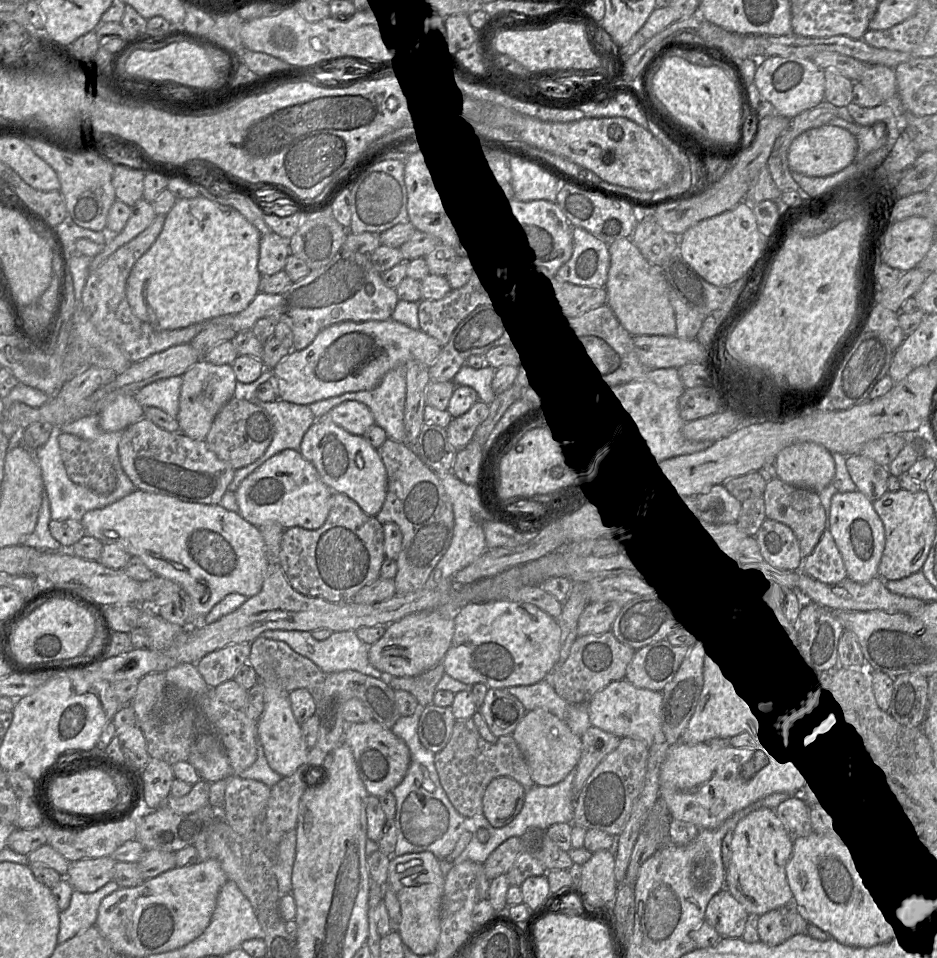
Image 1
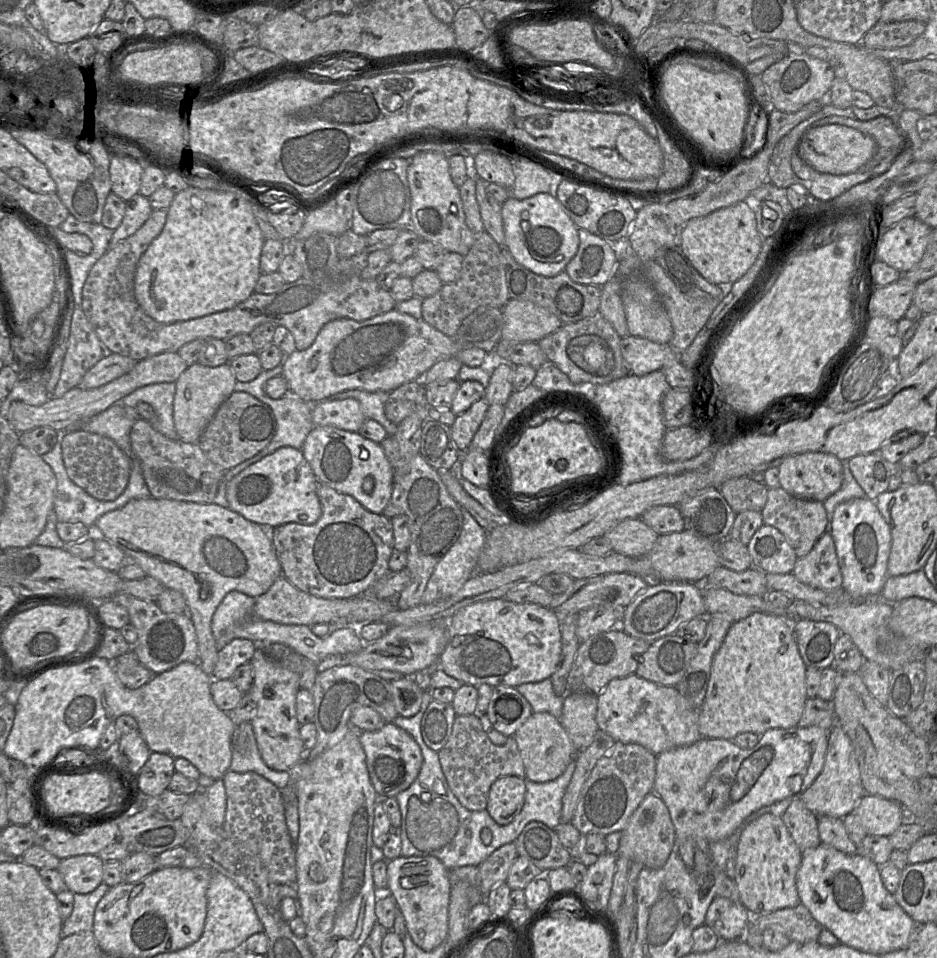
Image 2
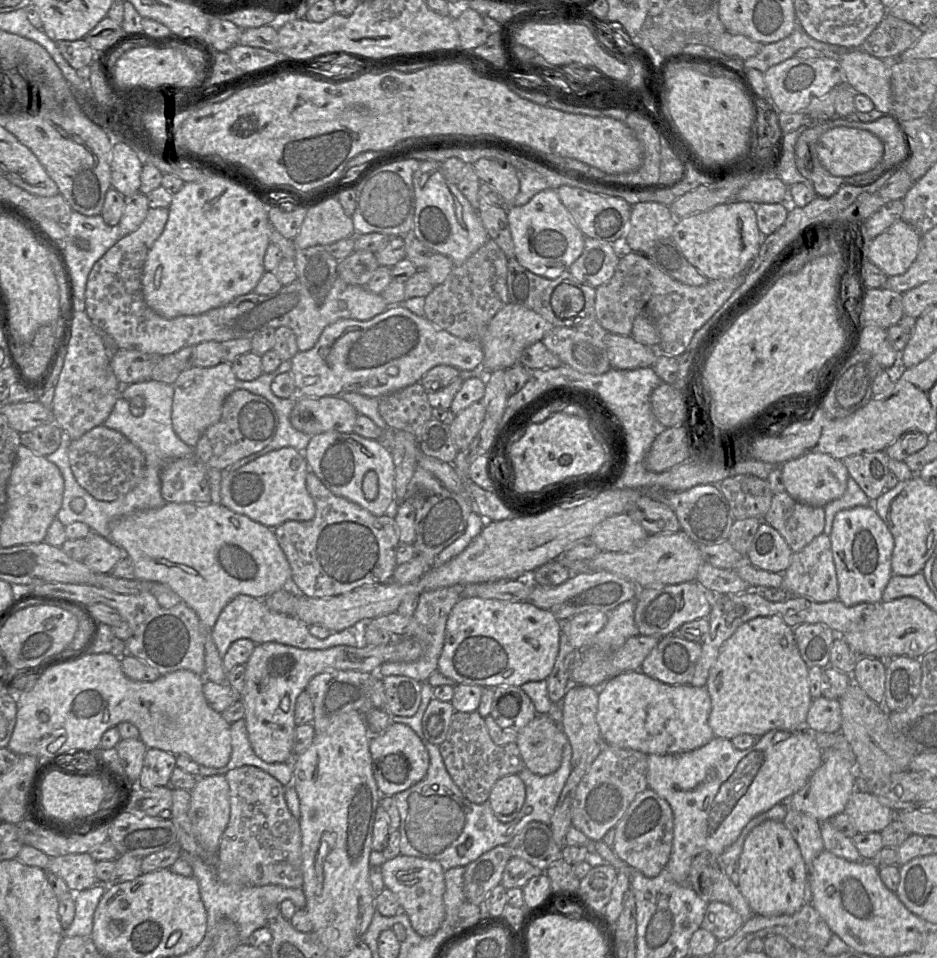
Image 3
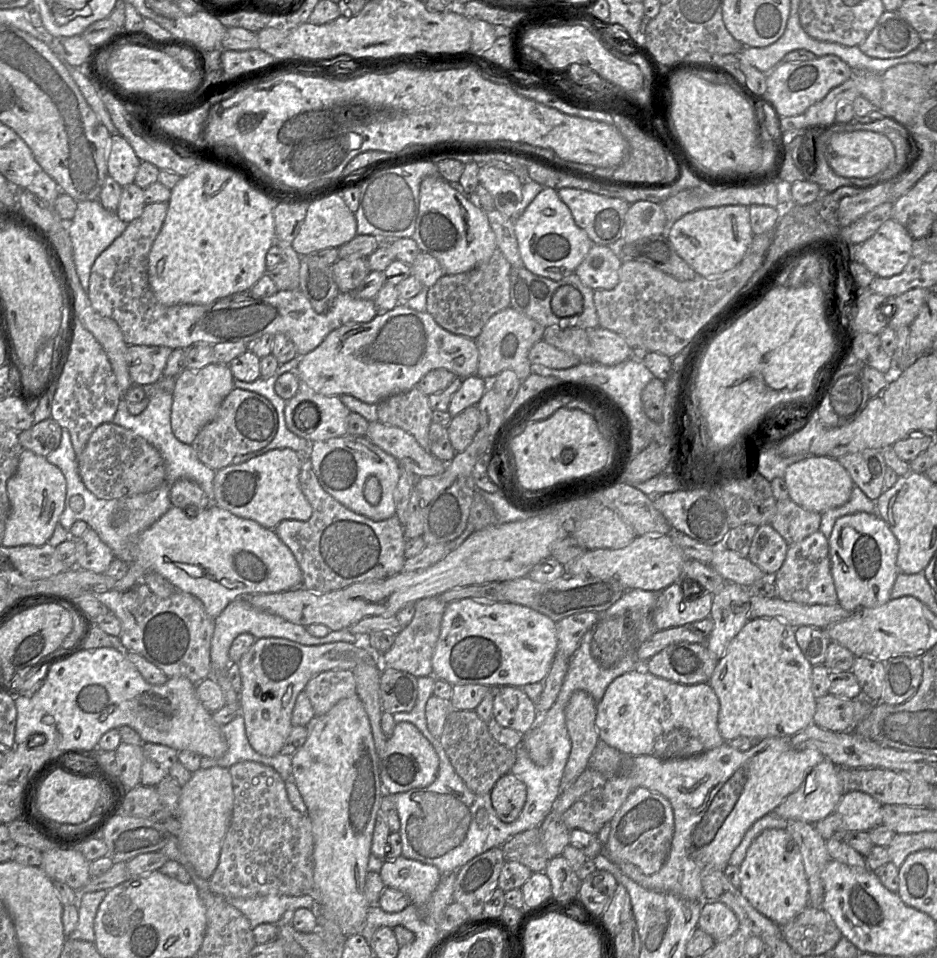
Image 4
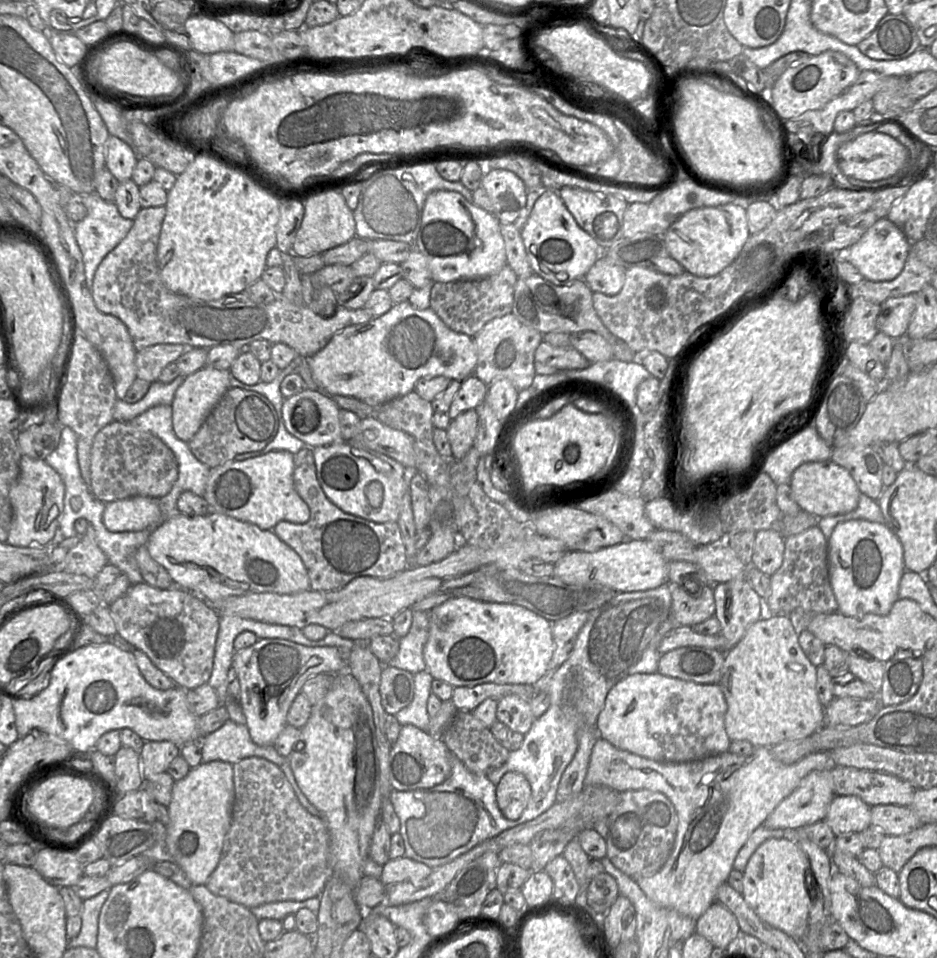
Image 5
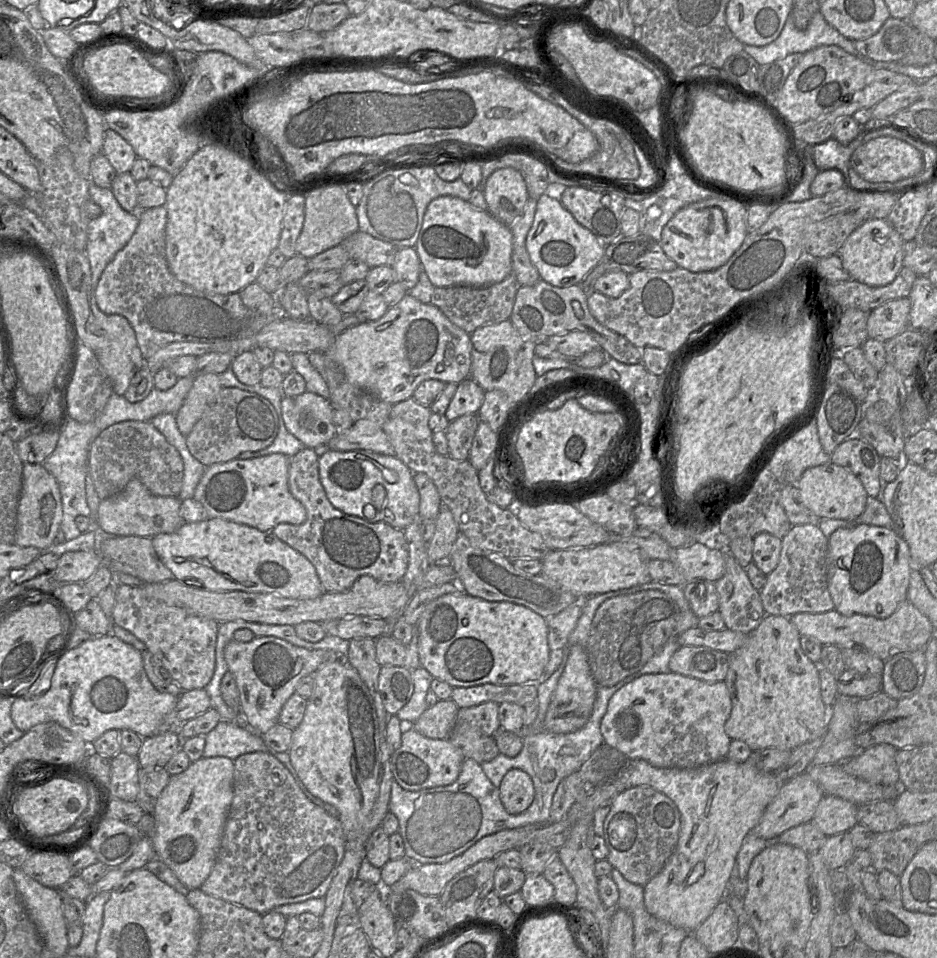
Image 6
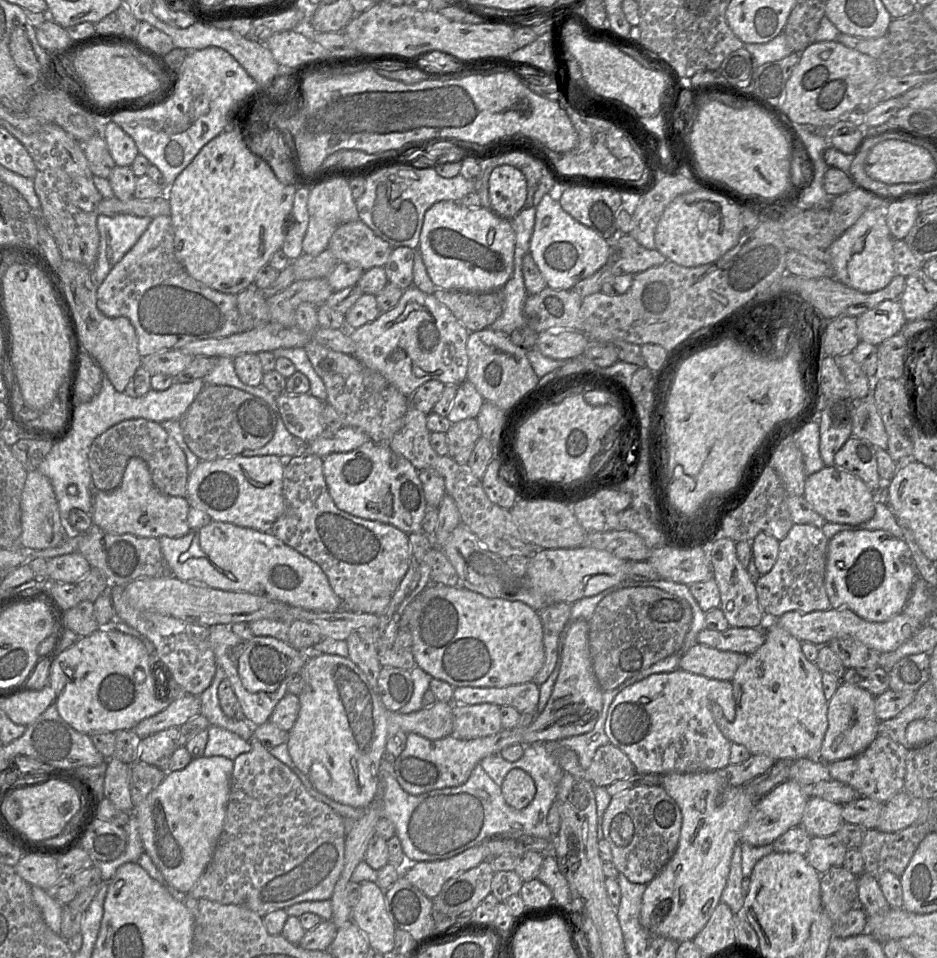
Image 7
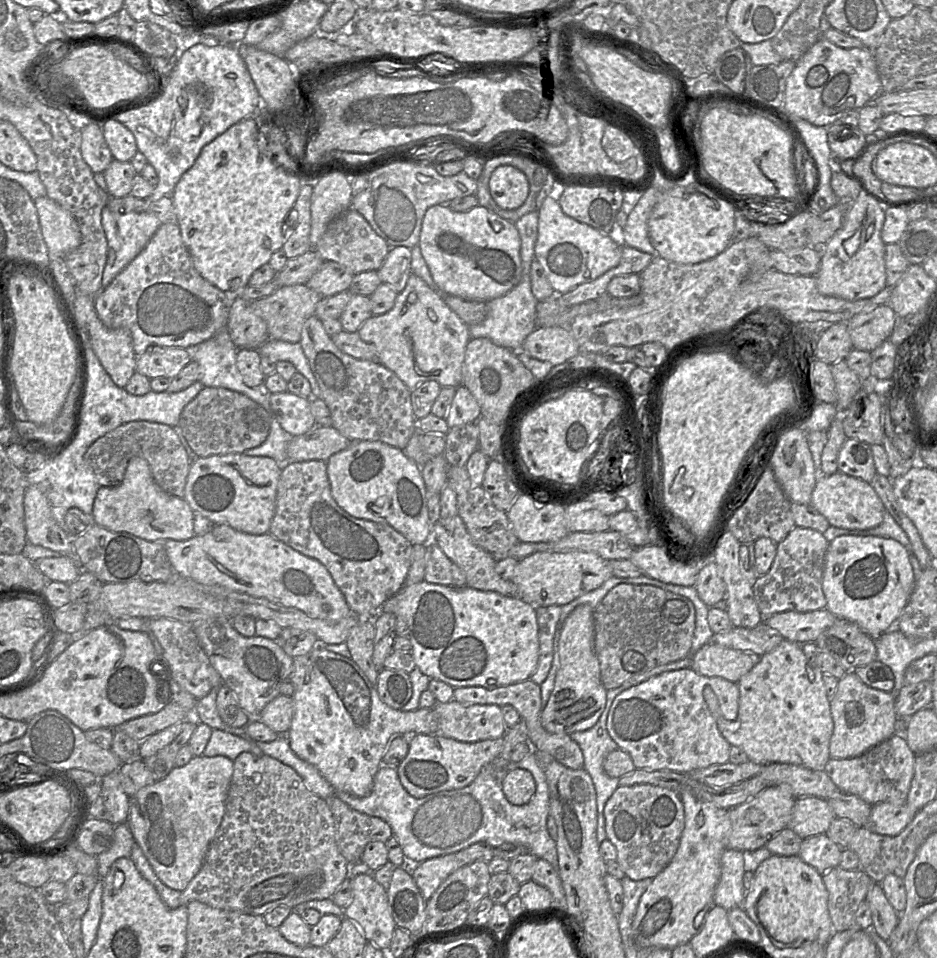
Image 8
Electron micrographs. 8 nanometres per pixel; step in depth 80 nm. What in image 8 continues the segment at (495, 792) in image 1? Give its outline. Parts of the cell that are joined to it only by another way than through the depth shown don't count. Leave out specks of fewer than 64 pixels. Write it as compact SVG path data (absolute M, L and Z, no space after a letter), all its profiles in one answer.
M523 768L509 771L501 781L506 799L513 805L527 804L536 792L532 773Z

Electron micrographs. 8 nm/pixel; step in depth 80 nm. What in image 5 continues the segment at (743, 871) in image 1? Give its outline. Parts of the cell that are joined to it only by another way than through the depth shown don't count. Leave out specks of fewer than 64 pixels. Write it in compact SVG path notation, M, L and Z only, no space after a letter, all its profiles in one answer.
M791 837L769 838L751 855L743 872L741 894L760 919L796 940L808 930L810 895L806 886L805 857Z

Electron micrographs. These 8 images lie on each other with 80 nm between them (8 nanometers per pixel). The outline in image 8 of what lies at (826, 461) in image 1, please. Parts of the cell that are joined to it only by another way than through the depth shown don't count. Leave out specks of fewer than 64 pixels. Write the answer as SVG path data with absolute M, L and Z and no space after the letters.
M840 471L818 475L810 504L830 525L848 530L867 530L880 525L886 510L870 483Z

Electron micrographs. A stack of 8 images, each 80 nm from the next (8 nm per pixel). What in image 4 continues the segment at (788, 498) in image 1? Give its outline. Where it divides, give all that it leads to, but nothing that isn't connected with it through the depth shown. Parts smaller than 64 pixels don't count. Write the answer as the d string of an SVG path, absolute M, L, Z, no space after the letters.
M790 498L776 502L770 525L788 545L797 543L819 530L821 514L805 510Z

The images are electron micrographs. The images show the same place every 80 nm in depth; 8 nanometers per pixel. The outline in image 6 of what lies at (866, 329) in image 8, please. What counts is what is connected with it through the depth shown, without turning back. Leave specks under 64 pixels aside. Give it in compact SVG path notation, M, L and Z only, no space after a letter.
M909 297L885 302L872 310L867 320L868 337L886 342L909 327Z

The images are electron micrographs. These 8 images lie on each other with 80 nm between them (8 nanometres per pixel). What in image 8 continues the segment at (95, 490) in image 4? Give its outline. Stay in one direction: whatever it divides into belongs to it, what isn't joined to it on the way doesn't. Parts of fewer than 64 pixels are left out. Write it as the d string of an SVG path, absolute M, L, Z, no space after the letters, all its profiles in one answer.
M132 421L106 433L94 441L84 458L91 466L100 486L117 486L123 478L132 457L145 459L155 482L167 493L184 497L185 485L190 471L190 460L174 428L149 421Z

